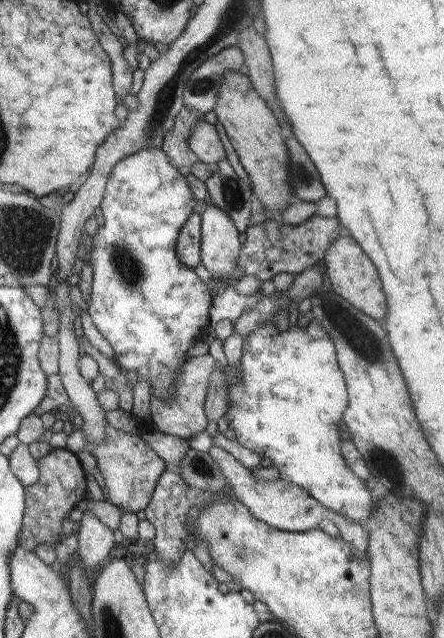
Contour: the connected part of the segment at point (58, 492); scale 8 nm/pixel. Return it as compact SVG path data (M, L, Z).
M51 449L48 455L37 459L39 468L38 481L24 490L24 513L22 513L22 529L18 535L20 547L33 551L40 543L55 546L64 535L61 523L66 521L75 504L84 499L86 492L85 474L76 454L62 449Z

